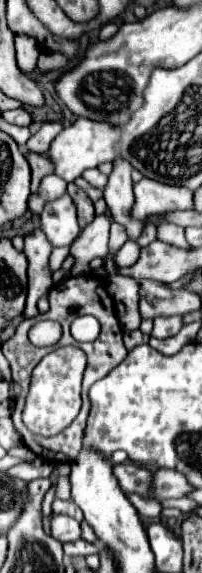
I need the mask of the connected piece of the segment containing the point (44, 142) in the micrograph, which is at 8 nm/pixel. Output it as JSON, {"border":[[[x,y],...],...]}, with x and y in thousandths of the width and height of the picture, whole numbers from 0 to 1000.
{"border":[[[223,213],[223,216],[144,241],[144,248],[134,248],[124,258],[134,258],[144,265],[213,269],[213,265],[238,264],[252,248],[262,248],[262,241],[272,241],[302,227],[312,227],[312,220],[302,220],[292,213]]]}

